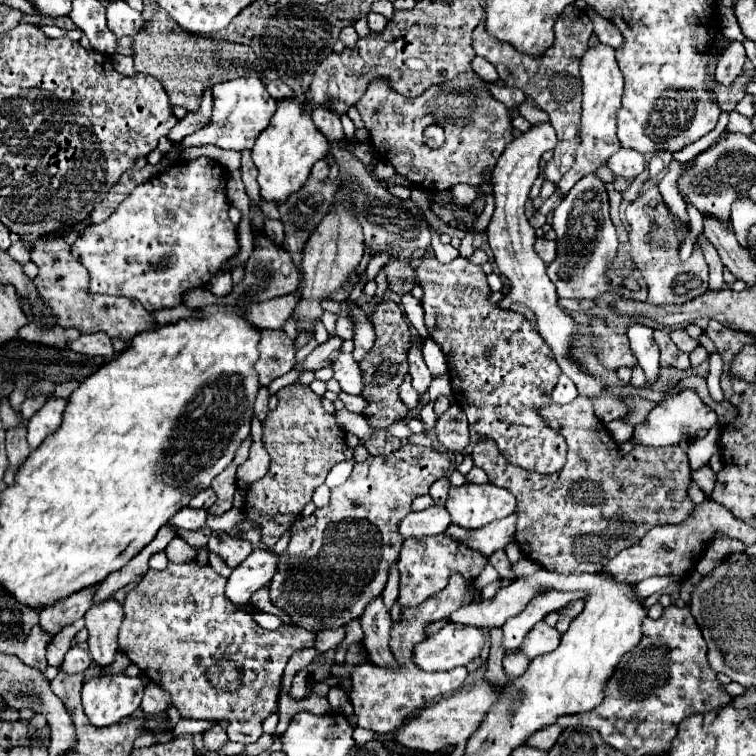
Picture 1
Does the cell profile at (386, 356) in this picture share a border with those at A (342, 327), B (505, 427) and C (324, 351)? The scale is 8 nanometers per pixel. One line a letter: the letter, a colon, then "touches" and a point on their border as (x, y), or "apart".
A: apart
B: apart
C: apart

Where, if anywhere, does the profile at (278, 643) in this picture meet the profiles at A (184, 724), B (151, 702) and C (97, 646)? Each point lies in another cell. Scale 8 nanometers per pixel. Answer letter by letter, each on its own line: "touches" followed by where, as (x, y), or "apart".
A: touches (197, 719)
B: touches (162, 688)
C: touches (119, 627)

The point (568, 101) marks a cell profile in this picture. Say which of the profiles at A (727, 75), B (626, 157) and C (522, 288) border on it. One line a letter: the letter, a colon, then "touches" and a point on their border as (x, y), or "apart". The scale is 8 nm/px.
A: apart
B: apart
C: touches (555, 133)

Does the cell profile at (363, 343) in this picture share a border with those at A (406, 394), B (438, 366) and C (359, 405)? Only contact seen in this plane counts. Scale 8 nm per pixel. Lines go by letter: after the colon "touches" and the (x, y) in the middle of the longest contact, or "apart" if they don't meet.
A: apart
B: apart
C: apart

